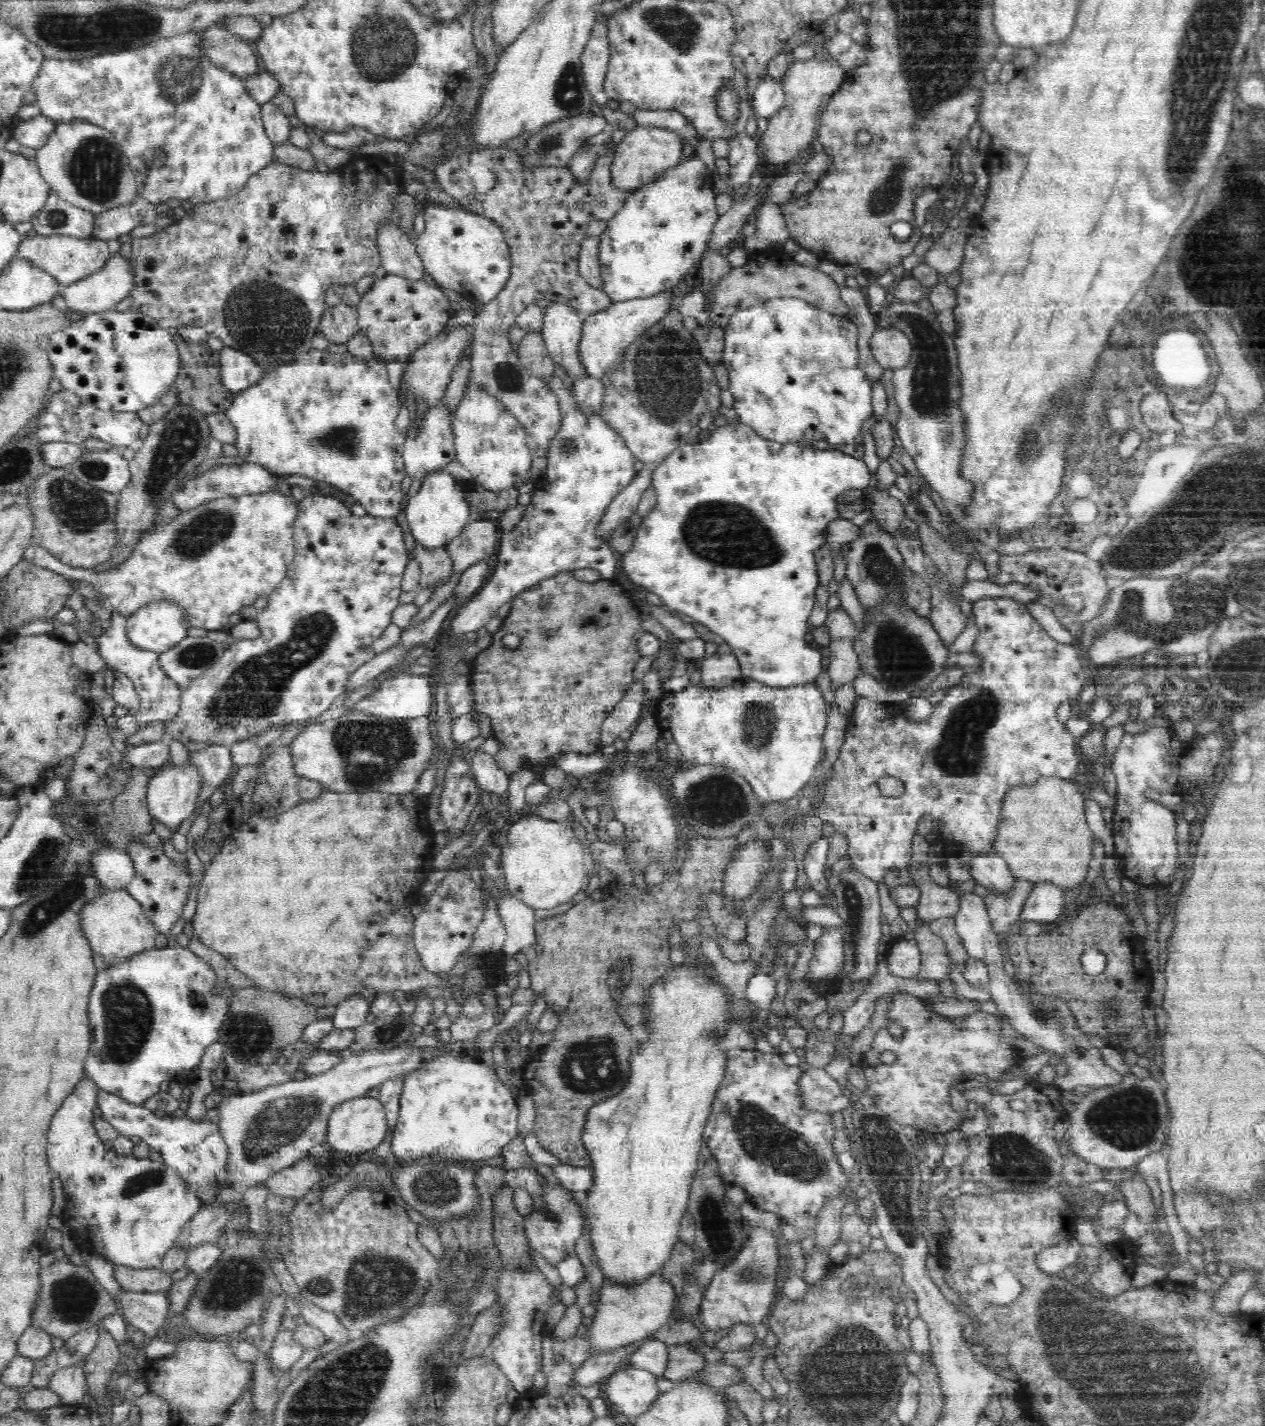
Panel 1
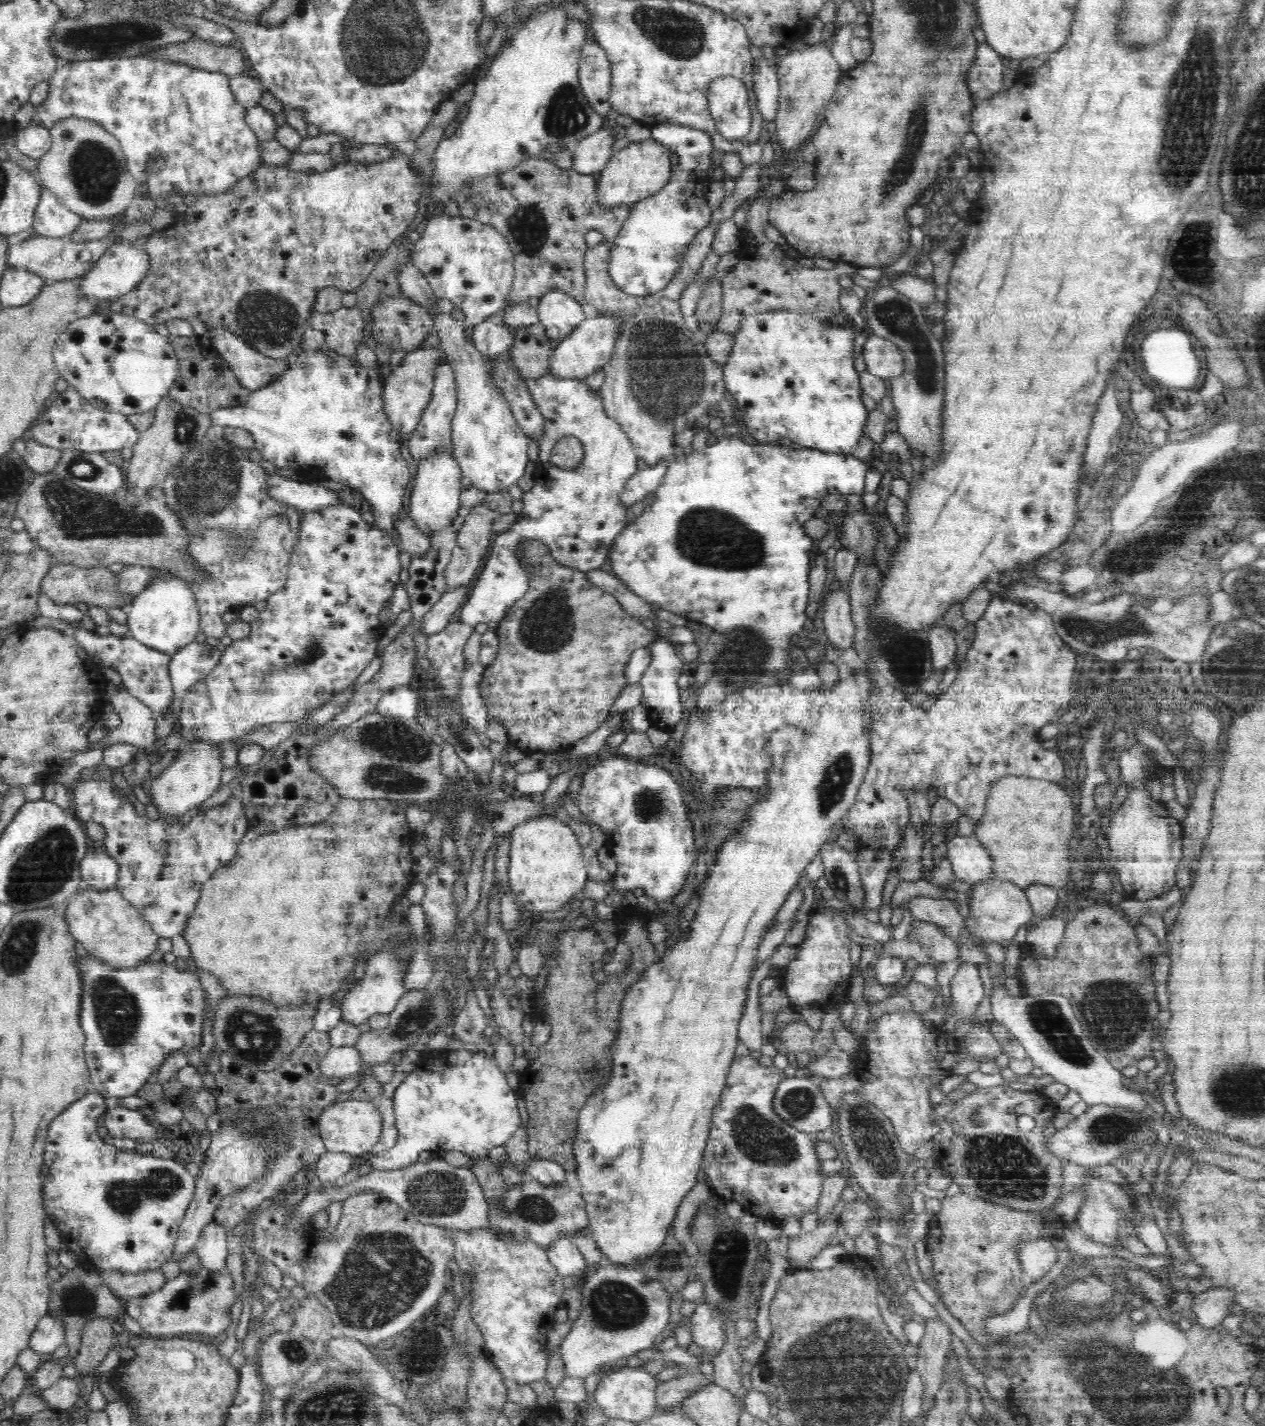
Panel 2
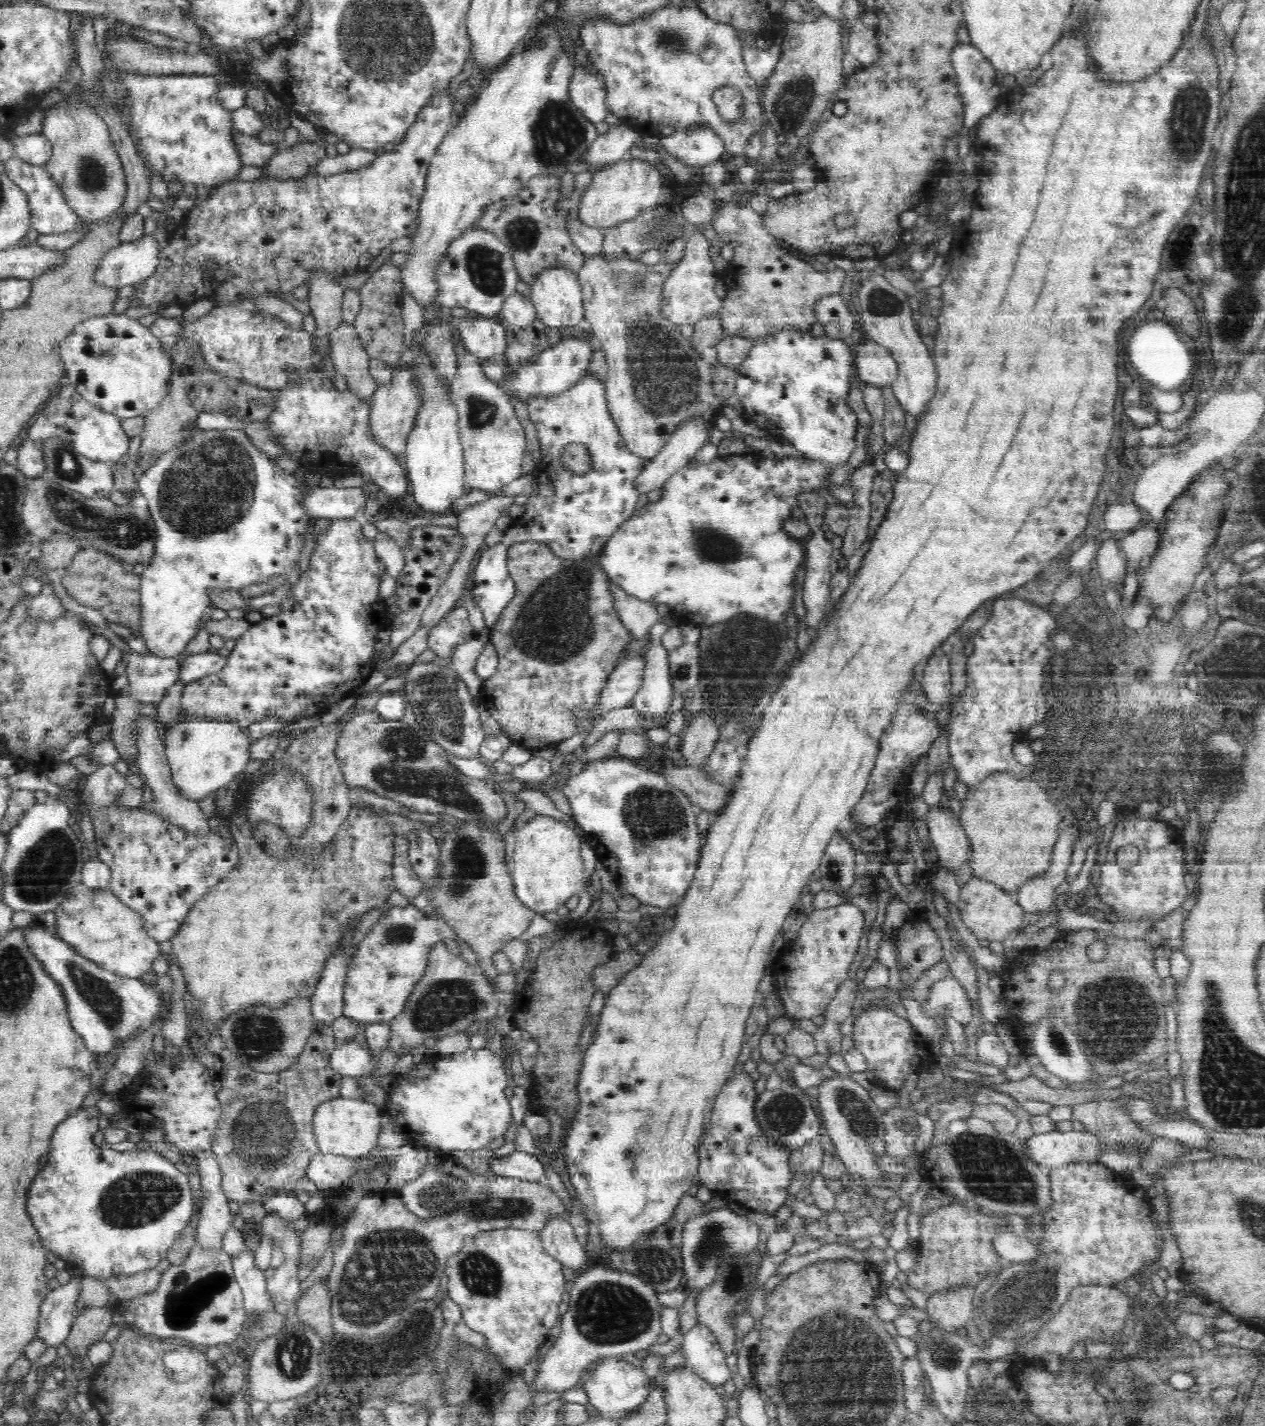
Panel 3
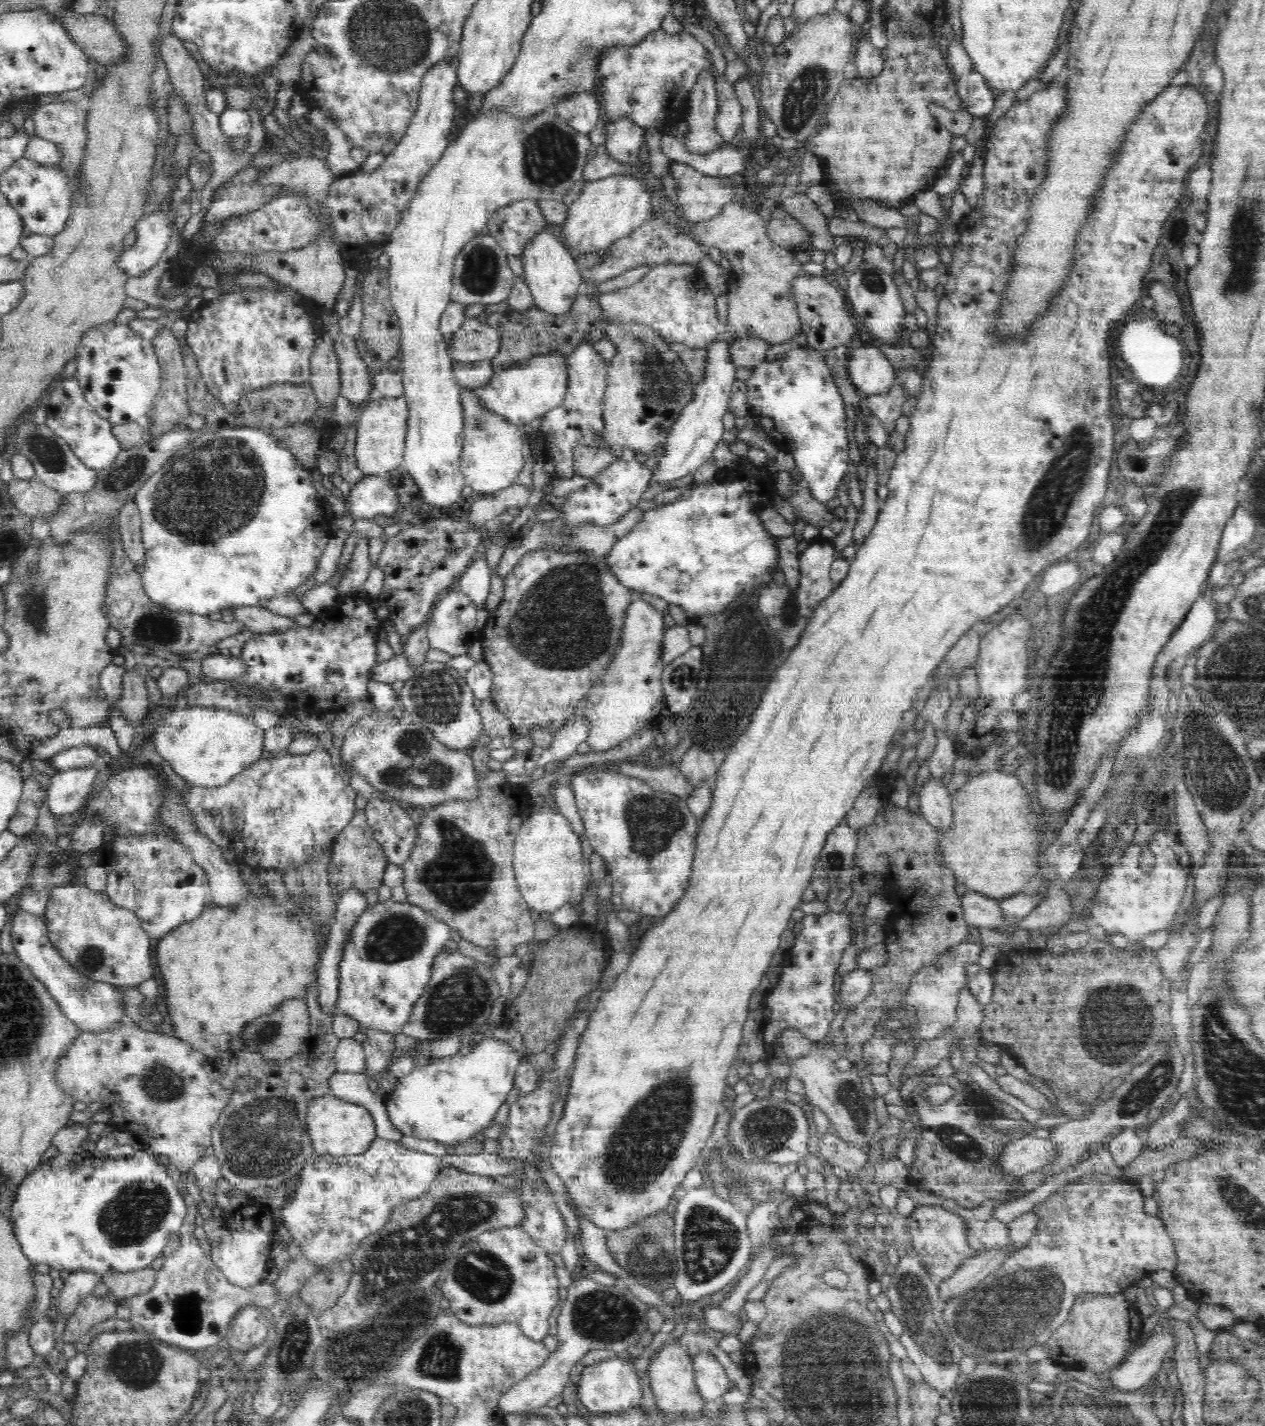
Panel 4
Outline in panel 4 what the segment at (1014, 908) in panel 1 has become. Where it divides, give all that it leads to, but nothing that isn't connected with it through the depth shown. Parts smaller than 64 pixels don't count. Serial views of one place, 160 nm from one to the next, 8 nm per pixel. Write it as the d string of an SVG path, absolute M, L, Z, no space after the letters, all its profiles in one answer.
M972 890L966 891L961 898L961 908L964 920L974 927L996 928L997 926L1014 926L1018 924L1007 924L1004 913L998 905L998 901L992 897L982 895Z

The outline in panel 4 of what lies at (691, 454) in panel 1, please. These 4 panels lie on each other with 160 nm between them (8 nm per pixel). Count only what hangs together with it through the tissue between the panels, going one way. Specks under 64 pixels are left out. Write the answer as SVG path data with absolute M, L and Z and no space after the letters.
M749 462L746 465L739 465L731 469L718 470L713 484L708 483L696 485L692 483L692 480L690 479L688 480L688 486L686 486L684 482L684 488L687 488L687 490L682 498L678 498L676 502L657 505L655 509L644 512L642 520L640 520L640 522L632 528L632 532L624 534L624 536L620 537L620 540L616 540L616 542L614 542L612 550L610 550L608 558L606 558L608 567L612 569L616 578L618 578L620 583L622 583L625 587L635 590L636 594L646 593L663 598L670 604L677 604L685 610L691 620L697 620L697 618L703 617L704 615L713 615L722 612L728 604L730 604L730 602L742 593L751 593L754 591L756 596L758 596L759 592L767 584L774 582L772 580L773 573L775 569L780 567L777 566L778 549L776 547L776 540L778 537L768 534L767 531L763 529L757 515L762 509L772 505L772 496L776 493L774 486L774 474L770 474L767 471L756 473L756 469L763 469L763 467L756 466Z

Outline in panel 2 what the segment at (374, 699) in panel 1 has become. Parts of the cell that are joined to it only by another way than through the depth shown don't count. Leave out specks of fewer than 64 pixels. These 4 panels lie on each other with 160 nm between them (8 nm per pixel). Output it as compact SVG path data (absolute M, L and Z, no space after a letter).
M417 682L387 690L377 702L377 712L400 719L414 719L418 712L418 702L420 700L416 685Z

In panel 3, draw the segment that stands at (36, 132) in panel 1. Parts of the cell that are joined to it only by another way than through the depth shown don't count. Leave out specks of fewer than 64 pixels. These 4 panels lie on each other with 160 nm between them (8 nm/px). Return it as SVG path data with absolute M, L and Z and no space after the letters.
M40 132L16 137L13 141L15 157L36 165L44 165L53 154L52 143Z

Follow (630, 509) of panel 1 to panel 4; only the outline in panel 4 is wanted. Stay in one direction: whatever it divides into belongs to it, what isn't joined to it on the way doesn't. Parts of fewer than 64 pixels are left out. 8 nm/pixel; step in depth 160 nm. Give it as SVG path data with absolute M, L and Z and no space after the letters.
M715 340L711 342L708 348L708 360L705 369L705 376L702 379L702 384L698 384L695 388L694 396L692 400L685 406L680 414L680 417L676 420L676 423L671 426L667 440L663 445L665 448L665 454L658 457L657 469L652 472L651 485L660 484L678 484L690 480L692 474L706 462L713 458L712 452L720 442L722 442L722 434L726 432L723 424L723 417L728 413L730 394L733 385L737 382L736 369L733 364L732 356L730 355L729 347L731 341Z

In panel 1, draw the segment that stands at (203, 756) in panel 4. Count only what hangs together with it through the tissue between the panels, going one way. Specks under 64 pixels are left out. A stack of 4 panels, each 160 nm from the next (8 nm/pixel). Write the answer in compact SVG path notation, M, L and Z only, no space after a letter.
M189 762L184 765L169 763L162 767L150 776L147 784L147 805L150 816L162 822L169 829L180 827L182 821L196 810L195 806L202 792L202 786L204 786L202 773L194 763Z

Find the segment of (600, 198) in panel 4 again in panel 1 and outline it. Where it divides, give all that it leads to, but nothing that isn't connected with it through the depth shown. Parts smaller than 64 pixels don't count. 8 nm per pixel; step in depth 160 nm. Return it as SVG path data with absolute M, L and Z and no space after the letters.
M636 126L633 131L625 134L616 147L611 164L611 185L618 190L632 192L654 182L681 161L683 148L683 138L673 130L657 126Z

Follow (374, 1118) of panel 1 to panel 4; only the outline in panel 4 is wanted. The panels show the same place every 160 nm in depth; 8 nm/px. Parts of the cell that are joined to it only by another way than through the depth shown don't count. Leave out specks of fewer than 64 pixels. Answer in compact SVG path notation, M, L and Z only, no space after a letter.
M330 1094L311 1100L306 1120L307 1131L312 1139L314 1150L322 1155L339 1157L362 1154L368 1150L377 1137L373 1116L364 1106L346 1102Z

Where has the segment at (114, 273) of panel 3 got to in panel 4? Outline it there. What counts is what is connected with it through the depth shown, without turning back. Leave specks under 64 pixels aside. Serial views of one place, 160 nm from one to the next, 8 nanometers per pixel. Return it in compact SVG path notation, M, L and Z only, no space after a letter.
M160 209L141 218L135 226L137 239L118 258L118 267L127 276L138 276L162 260L172 238L172 211Z

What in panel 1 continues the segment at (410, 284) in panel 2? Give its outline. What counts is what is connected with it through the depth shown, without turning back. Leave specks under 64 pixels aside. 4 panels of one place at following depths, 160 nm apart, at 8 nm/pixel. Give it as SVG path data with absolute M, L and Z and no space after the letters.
M384 222L378 228L378 250L387 274L408 280L423 280L425 268L413 241L400 227Z

